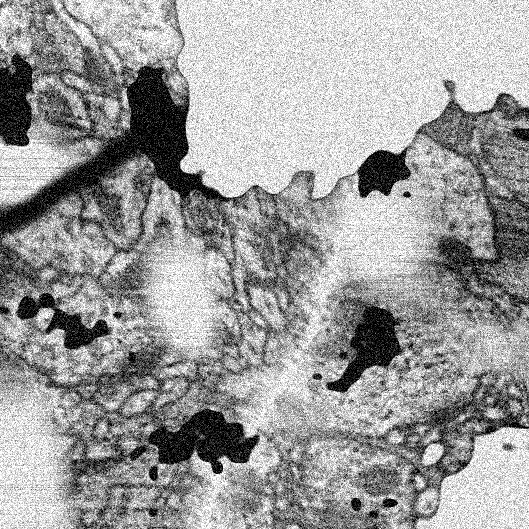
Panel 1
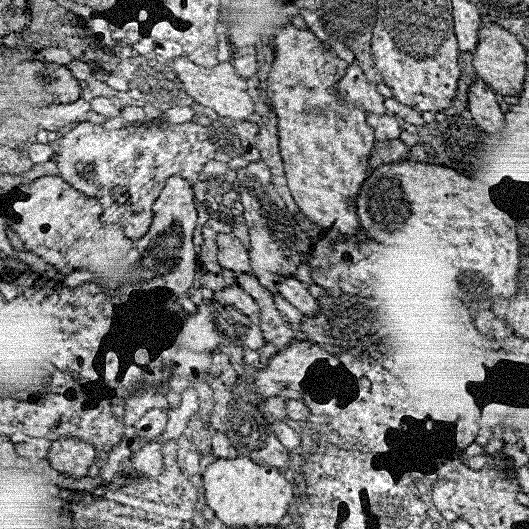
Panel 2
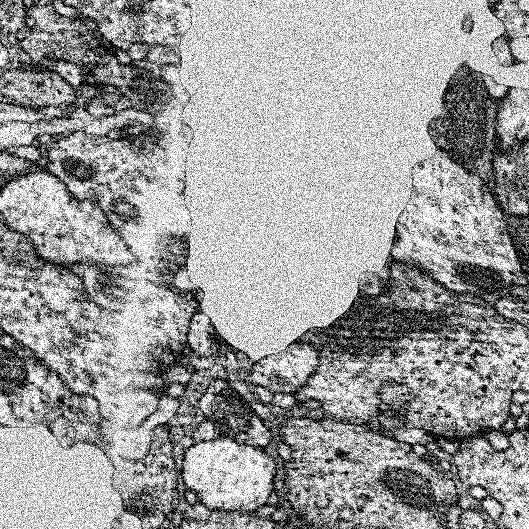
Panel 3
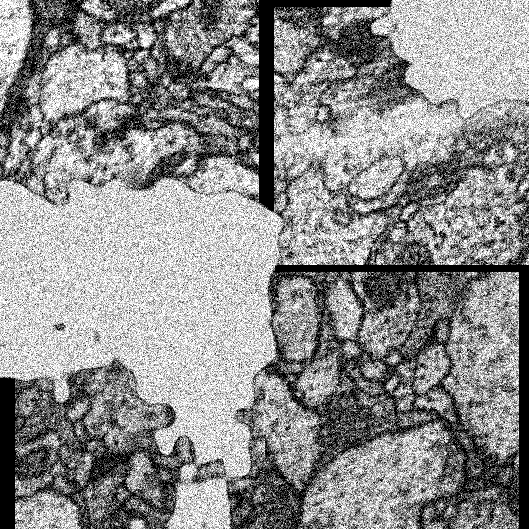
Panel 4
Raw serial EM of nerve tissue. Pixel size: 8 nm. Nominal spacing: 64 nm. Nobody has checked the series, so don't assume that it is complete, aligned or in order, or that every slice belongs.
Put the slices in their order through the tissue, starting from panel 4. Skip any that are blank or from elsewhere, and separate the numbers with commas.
4, 3, 2, 1

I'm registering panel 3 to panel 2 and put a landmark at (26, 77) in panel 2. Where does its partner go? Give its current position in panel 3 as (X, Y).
(26, 81)

